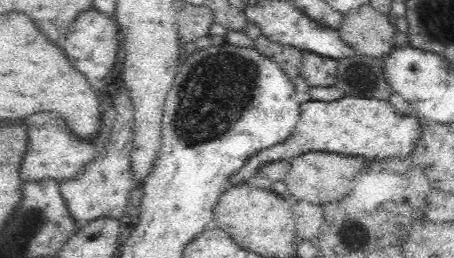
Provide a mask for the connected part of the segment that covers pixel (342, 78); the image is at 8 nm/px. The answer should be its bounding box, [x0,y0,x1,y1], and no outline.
[334,53,394,101]

